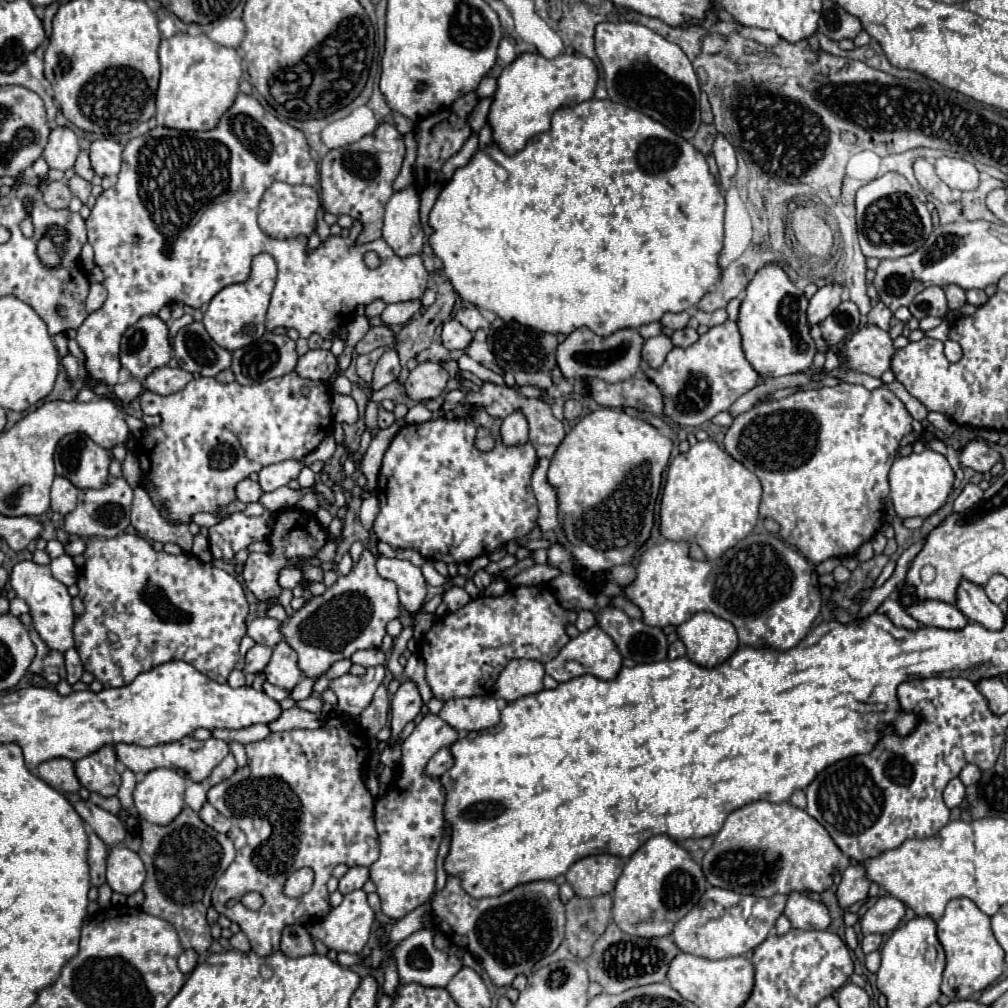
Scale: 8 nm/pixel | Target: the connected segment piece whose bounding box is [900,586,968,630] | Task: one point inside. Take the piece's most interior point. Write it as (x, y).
(936, 613)

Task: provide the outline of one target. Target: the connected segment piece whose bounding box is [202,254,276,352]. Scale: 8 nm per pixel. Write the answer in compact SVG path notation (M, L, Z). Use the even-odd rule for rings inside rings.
M260 254L254 258L254 272L248 278L248 282L226 286L210 300L208 310L204 312L202 324L206 326L206 332L218 346L232 352L232 350L244 348L246 344L252 344L254 340L262 338L262 334L266 332L264 320L266 320L266 310L270 304L274 280L276 280L274 260L268 254Z

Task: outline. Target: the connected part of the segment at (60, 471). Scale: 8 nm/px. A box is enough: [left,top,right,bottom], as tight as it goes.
[54,434,110,488]

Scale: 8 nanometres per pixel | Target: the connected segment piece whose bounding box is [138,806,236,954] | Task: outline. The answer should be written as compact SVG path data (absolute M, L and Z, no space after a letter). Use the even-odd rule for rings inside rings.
M188 806L166 826L140 820L140 836L142 846L138 856L146 866L146 882L142 886L146 898L142 910L168 920L178 930L184 948L192 948L198 954L206 952L214 942L206 922L206 910L220 874L236 856L232 840L226 834L212 832Z

